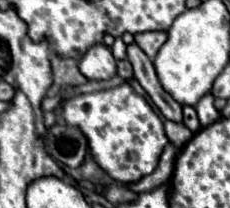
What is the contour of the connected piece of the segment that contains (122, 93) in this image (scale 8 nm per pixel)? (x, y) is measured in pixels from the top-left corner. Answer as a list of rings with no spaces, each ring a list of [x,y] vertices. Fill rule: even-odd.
[[[129,82],[117,88],[69,98],[63,106],[63,118],[67,126],[79,128],[87,136],[89,156],[95,164],[109,178],[125,184],[139,182],[143,176],[151,174],[157,168],[165,144],[169,142],[161,116],[143,96],[133,92]]]

